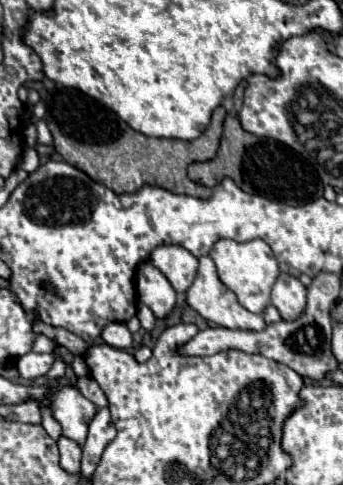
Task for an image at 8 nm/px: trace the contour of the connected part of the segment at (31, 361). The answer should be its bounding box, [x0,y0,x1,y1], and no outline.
[17,352,53,378]

